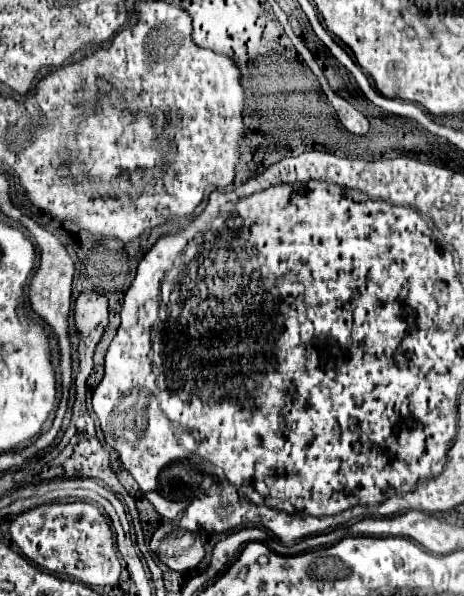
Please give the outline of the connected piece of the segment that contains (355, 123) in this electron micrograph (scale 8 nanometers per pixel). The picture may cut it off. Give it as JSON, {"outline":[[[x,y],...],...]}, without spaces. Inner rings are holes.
{"outline":[[[321,77],[321,85],[323,85],[327,99],[335,107],[335,113],[337,113],[339,121],[343,123],[343,127],[353,135],[365,135],[369,131],[369,121],[365,119],[365,115],[361,115],[349,101],[339,97],[335,91],[331,91],[331,87],[327,85],[327,81],[323,77]]]}

